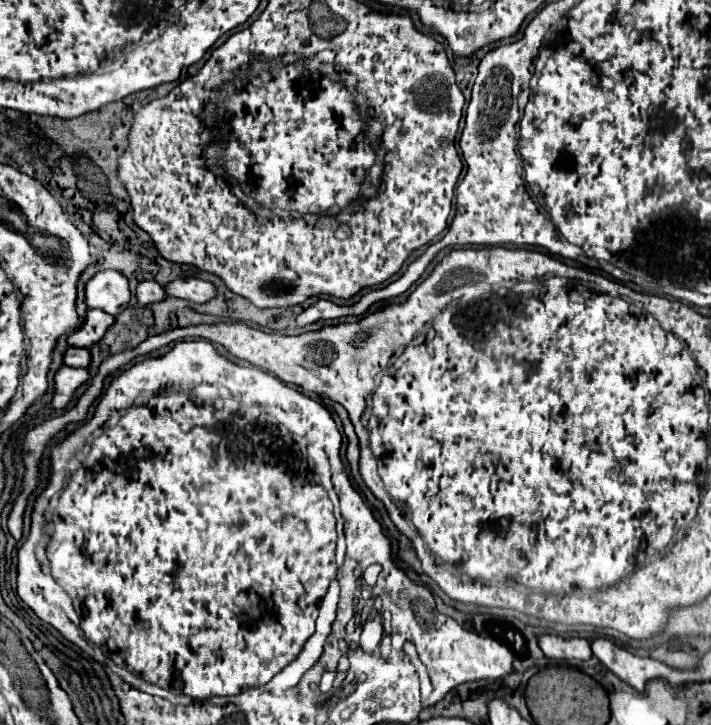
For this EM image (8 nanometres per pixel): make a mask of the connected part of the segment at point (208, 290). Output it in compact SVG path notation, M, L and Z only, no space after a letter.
M195 276L173 280L171 284L165 286L165 290L167 290L169 296L183 298L183 300L197 302L197 304L205 304L205 302L209 302L217 296L215 284L211 284L207 280L201 280L201 278L195 278Z

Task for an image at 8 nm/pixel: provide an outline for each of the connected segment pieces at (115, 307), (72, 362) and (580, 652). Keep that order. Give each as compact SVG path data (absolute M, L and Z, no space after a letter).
M117 270L97 272L87 282L85 294L89 308L101 308L103 312L117 316L129 306L131 300L129 278Z
M67 348L65 352L65 364L73 368L87 368L91 362L91 352L85 348Z
M541 636L539 646L553 660L589 660L593 656L591 644L583 638L563 640L559 636Z

